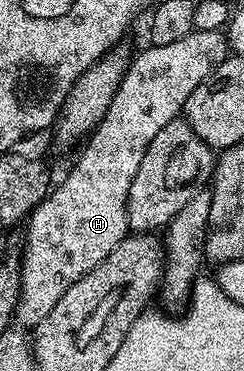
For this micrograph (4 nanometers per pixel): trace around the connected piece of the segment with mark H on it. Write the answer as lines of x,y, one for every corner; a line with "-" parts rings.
196,30
183,36
173,44
163,46
147,45
133,55
130,66
126,69
124,80
120,80
120,88
116,88
116,96
112,96
112,104
108,104
108,112
98,121
93,133
85,139
81,147
82,155
74,162
74,167
66,174
62,183
51,189
48,197
31,212
24,226
24,245
22,255
22,295
18,301
16,322
19,327
33,328
56,308
60,296
76,284
96,264
105,260
116,247
126,239
130,230
128,220
128,188
132,188
132,180
140,168
140,160
144,160
144,152
148,152
148,144
158,135
160,128
182,114
184,104
192,92
196,92
196,84
200,84
217,66
228,57
228,38
222,30

